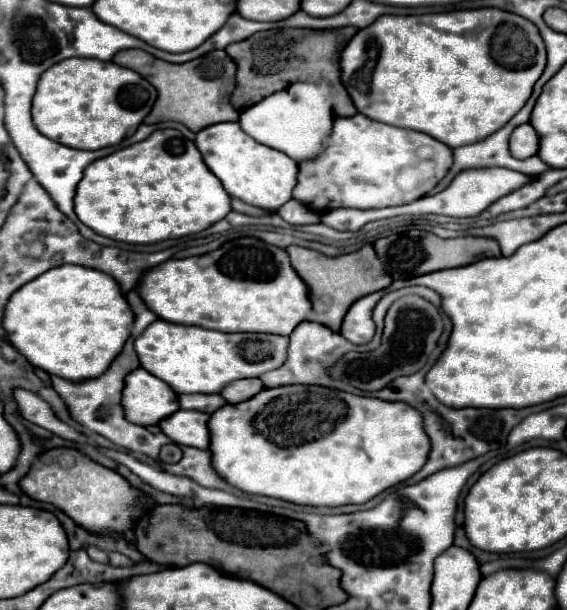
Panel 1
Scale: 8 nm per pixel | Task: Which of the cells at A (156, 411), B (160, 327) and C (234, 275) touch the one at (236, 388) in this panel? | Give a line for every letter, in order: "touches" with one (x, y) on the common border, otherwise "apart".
A: apart
B: touches (238, 380)
C: apart

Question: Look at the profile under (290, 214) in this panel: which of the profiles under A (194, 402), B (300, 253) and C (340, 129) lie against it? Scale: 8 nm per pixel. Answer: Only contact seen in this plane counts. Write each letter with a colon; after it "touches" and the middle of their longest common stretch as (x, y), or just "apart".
A: apart
B: apart
C: touches (307, 205)

